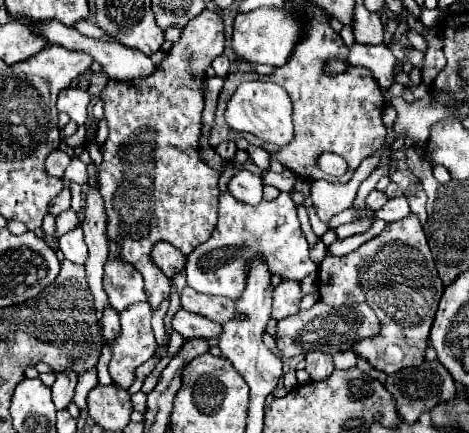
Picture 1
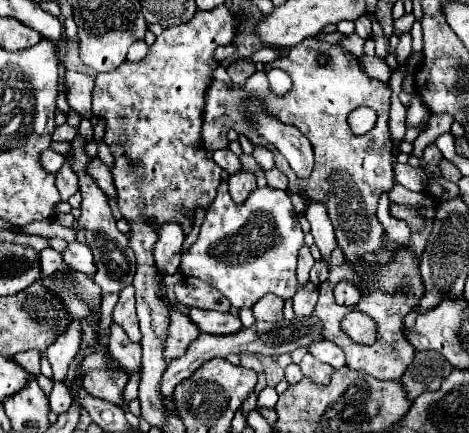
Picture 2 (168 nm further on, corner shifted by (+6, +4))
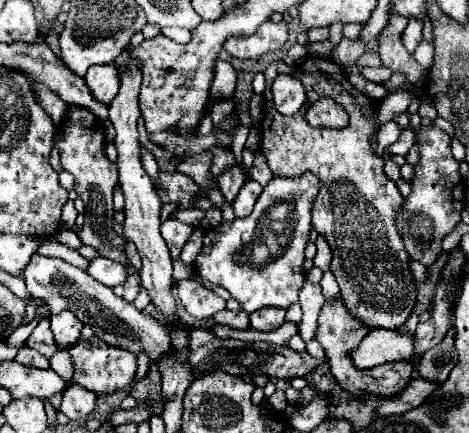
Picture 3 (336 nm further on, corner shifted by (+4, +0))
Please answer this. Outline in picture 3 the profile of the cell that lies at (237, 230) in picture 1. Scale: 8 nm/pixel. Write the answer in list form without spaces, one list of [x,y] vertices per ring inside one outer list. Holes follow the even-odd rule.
[[[312,172],[298,178],[274,176],[248,218],[224,224],[206,236],[202,252],[194,262],[198,274],[226,288],[248,314],[266,306],[286,310],[298,302],[298,292],[304,284],[304,248],[312,230],[310,212],[318,190],[320,182]]]

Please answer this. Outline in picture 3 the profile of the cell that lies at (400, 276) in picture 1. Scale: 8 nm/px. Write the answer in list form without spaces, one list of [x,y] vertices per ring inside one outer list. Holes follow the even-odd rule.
[[[340,297],[334,302],[326,302],[320,318],[318,318],[318,332],[316,332],[316,340],[324,346],[326,350],[326,358],[328,364],[332,368],[334,378],[338,380],[338,386],[346,392],[350,392],[352,396],[362,396],[362,394],[372,394],[372,396],[396,396],[398,392],[402,392],[402,388],[406,388],[406,384],[410,382],[410,374],[412,374],[412,362],[388,362],[370,370],[358,370],[352,360],[348,358],[348,350],[358,346],[360,340],[368,334],[370,330],[366,326],[362,326],[358,320],[354,320],[354,316],[350,316],[350,312],[344,308]]]

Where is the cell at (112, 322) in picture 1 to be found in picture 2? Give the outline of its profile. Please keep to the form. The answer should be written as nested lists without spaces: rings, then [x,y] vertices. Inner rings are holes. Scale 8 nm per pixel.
[[[112,324],[110,328],[110,340],[108,340],[108,352],[114,360],[120,362],[130,374],[140,370],[140,344],[132,344],[126,336],[126,332],[118,326]]]

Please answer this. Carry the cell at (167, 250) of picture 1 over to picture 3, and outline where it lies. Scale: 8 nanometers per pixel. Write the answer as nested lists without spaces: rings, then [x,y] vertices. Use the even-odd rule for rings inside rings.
[[[166,220],[162,226],[160,226],[160,232],[162,232],[162,238],[166,240],[166,246],[170,250],[170,256],[172,260],[176,260],[184,248],[184,244],[188,242],[188,238],[192,236],[192,226],[190,224],[184,224],[180,220]]]

